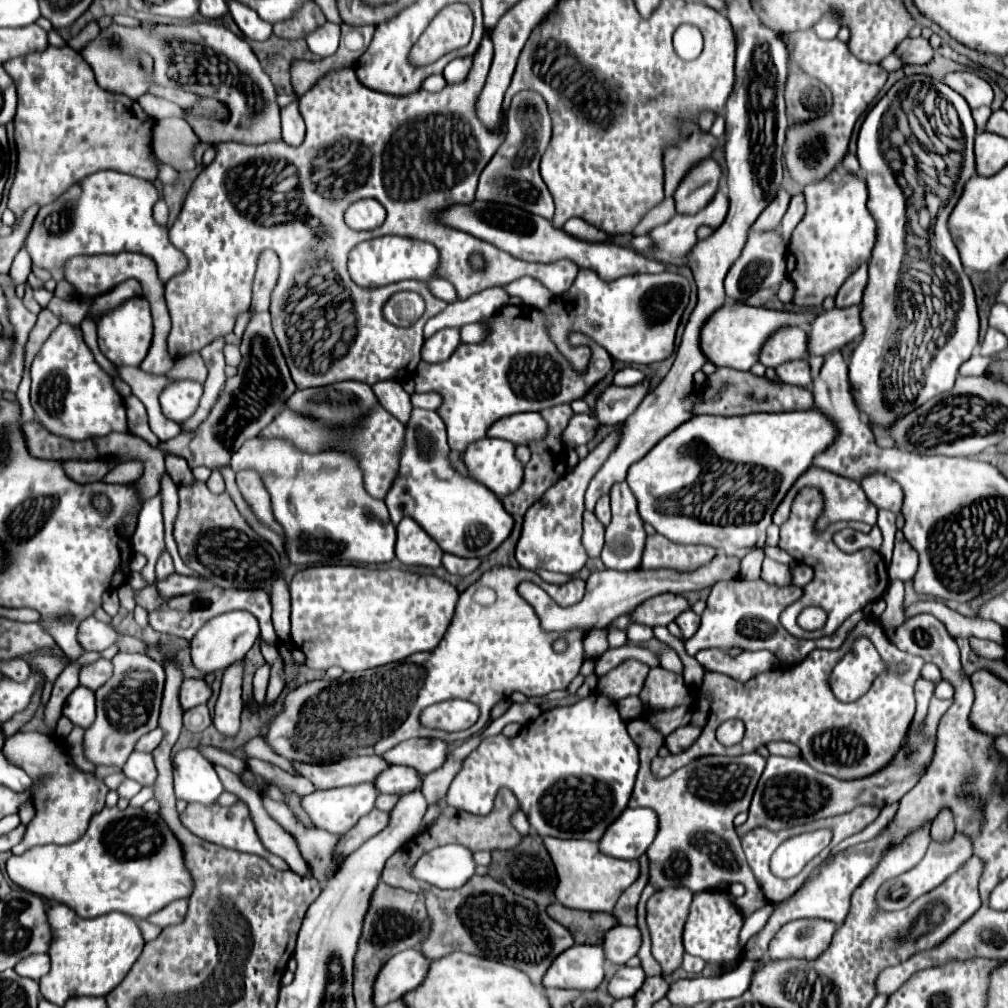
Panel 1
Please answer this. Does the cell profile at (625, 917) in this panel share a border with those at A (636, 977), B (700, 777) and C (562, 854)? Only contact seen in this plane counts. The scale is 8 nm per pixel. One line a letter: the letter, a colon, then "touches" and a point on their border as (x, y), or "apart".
A: apart
B: touches (643, 889)
C: touches (629, 885)

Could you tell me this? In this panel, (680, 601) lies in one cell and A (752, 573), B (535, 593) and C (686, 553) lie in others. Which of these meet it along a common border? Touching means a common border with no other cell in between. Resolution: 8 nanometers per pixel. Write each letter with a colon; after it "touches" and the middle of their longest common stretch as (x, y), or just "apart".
A: apart
B: touches (652, 597)
C: apart

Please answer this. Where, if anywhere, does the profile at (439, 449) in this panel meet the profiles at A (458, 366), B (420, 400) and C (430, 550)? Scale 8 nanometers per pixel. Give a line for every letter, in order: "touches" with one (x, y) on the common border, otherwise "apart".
A: touches (445, 429)
B: touches (425, 409)
C: touches (423, 529)

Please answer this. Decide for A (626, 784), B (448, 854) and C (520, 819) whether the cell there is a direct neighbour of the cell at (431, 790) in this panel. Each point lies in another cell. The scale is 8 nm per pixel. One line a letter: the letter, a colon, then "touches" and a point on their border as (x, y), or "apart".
A: touches (460, 768)
B: apart
C: apart

